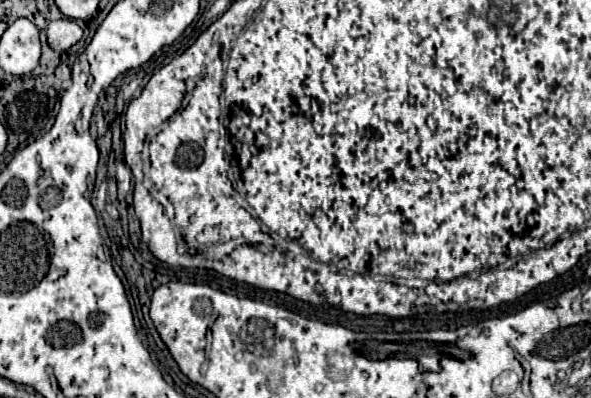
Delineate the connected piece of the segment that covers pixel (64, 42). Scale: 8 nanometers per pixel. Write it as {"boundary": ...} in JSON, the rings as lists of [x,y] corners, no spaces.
{"boundary":[[[59,19],[47,25],[47,43],[55,51],[67,51],[81,39],[81,35],[81,27],[71,19]]]}

